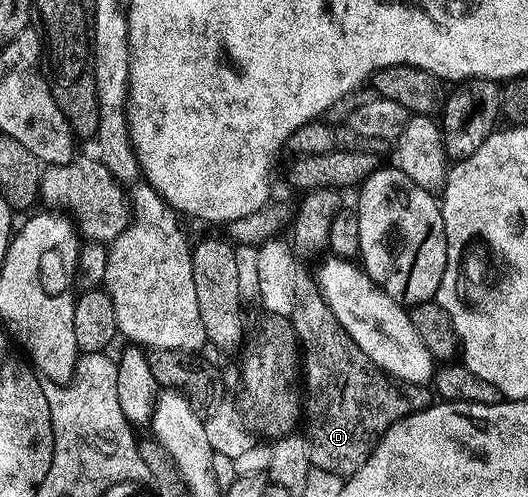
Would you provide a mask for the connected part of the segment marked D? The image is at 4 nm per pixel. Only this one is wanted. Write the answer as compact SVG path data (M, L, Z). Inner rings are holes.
M297 291L290 317L302 353L302 420L308 423L306 435L312 441L312 467L347 478L370 458L390 426L429 407L434 393L423 384L395 381L370 362L342 330L319 291L311 291Z

